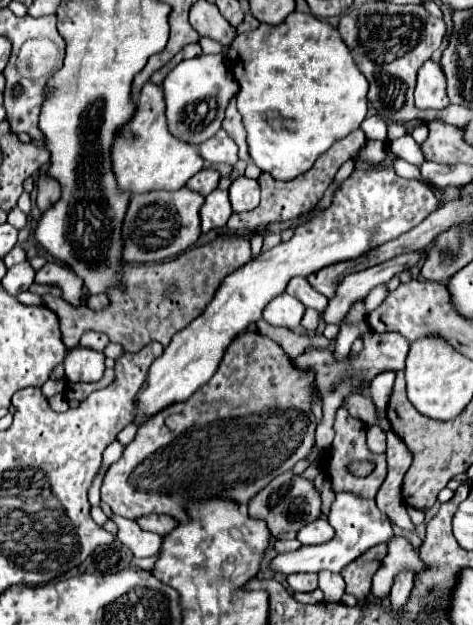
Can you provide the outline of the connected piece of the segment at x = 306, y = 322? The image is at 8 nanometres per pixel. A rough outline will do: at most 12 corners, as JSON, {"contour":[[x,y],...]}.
{"contour":[[307,309],[301,325],[315,331],[319,325],[319,313]]}

